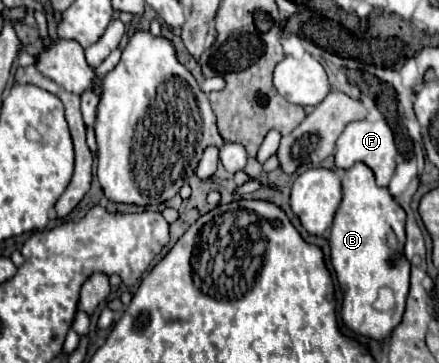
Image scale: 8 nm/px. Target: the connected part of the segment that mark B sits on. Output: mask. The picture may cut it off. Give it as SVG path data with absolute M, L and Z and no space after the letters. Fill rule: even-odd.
M355 163L353 167L345 169L343 201L331 225L329 247L331 263L341 283L341 291L345 295L341 317L345 325L355 333L373 339L383 339L401 321L401 315L405 311L405 297L409 293L409 261L403 257L403 243L403 207L385 187L377 187L375 175L365 163ZM376 307L385 307L385 310L393 311L377 311L379 309Z

